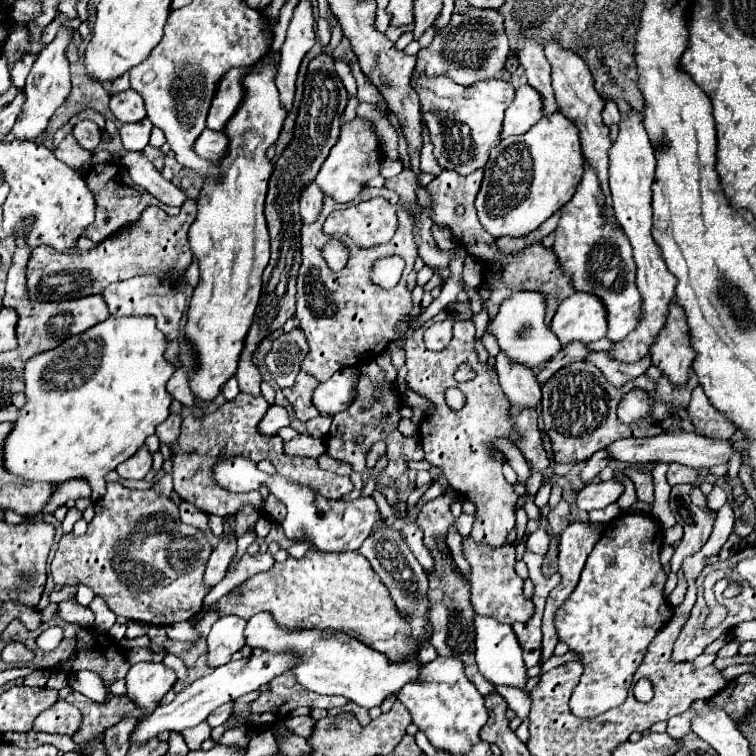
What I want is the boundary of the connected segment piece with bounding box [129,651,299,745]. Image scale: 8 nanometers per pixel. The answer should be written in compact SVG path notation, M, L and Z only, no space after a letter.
M261 653L259 657L251 655L249 659L239 659L239 661L229 661L227 665L217 667L213 673L193 681L191 685L187 685L181 693L177 693L177 697L169 703L169 705L159 705L151 715L143 717L137 727L133 729L133 735L129 737L131 745L133 743L145 743L153 737L157 737L163 731L185 731L187 727L195 727L201 721L207 719L207 715L217 709L223 703L231 703L233 699L251 693L255 689L259 689L261 685L269 683L273 677L289 671L293 665L297 665L299 659L297 655L289 653L279 653L279 655L271 655L271 653Z

